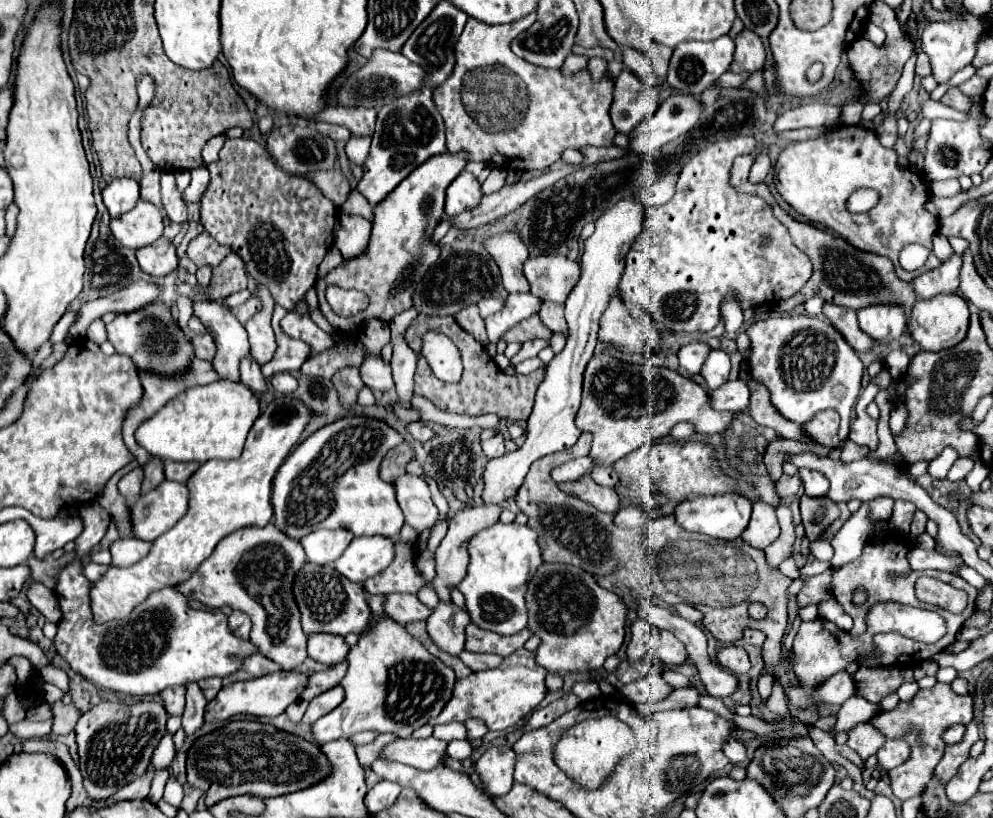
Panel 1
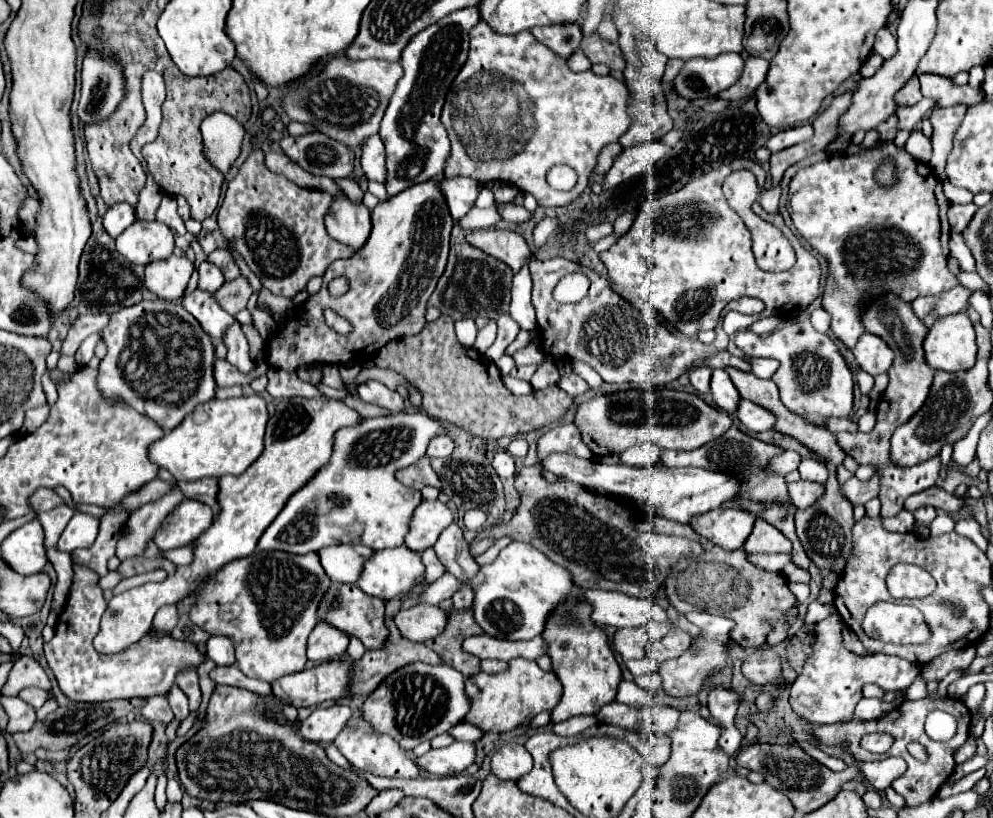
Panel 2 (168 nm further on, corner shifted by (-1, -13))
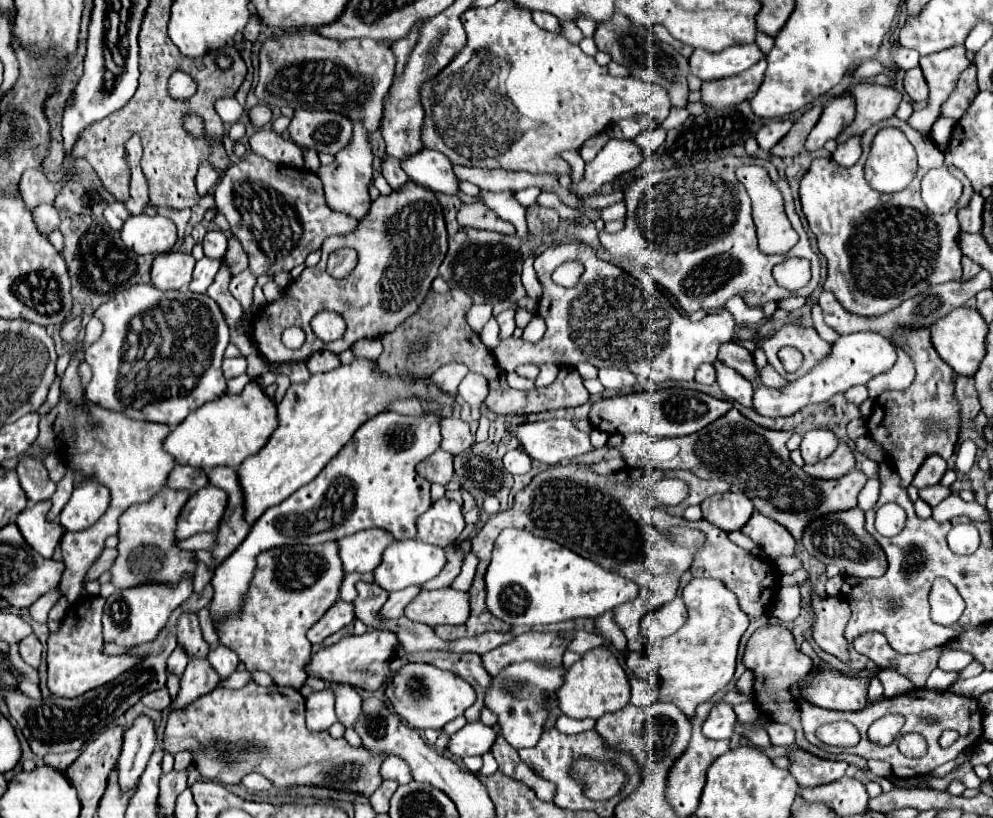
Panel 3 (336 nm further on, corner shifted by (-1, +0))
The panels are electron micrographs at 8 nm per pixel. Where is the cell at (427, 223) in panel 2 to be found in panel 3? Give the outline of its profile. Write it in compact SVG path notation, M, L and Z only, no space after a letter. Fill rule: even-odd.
M407 181L401 185L401 189L391 191L387 197L379 195L371 203L369 213L359 221L357 233L349 233L345 237L329 237L329 241L325 241L321 247L321 261L315 267L307 267L301 277L287 287L281 301L269 303L261 311L255 321L253 341L269 363L287 363L305 361L311 357L311 353L321 349L329 349L339 355L343 349L331 347L351 347L363 337L383 337L417 313L431 289L433 279L437 277L437 269L443 263L445 253L447 229L443 207L437 195L423 185ZM341 247L353 247L359 261L349 277L335 279L327 275L325 267L329 253ZM321 311L335 311L345 319L347 331L341 339L325 343L313 333L311 319ZM293 325L301 327L307 335L301 349L287 349L281 343L281 333Z

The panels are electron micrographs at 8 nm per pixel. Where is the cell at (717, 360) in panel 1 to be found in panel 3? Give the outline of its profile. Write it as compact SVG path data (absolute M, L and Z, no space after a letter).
M715 361L713 365L717 369L717 385L725 393L725 397L731 401L737 401L741 405L751 407L751 397L753 397L751 383L745 381L745 377L741 377L737 371L723 365L721 361Z

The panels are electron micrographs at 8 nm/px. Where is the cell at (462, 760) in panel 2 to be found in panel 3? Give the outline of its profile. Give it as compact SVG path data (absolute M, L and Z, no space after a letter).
M477 721L477 723L467 723L455 735L451 735L447 749L451 755L457 757L483 755L485 751L491 749L493 741L495 741L495 731Z

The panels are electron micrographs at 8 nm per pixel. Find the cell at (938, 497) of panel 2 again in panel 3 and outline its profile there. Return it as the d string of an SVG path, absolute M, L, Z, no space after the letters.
M931 455L931 457L927 457L925 465L921 465L921 469L917 471L917 475L915 475L911 485L917 487L917 489L929 487L929 485L937 485L943 479L945 471L947 471L947 463L941 457Z

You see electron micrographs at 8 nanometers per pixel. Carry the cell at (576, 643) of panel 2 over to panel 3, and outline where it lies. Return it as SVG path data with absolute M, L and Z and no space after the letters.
M595 647L583 653L581 661L573 663L565 671L565 679L561 689L557 691L557 703L563 715L573 719L585 717L601 717L603 713L617 711L629 703L629 679L621 669L617 657L607 647Z

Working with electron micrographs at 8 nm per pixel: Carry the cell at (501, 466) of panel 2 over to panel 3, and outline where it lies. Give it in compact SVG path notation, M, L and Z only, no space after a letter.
M513 449L513 451L505 453L503 465L511 475L521 475L521 473L527 473L531 469L531 459L529 459L527 453L523 453L519 449Z

